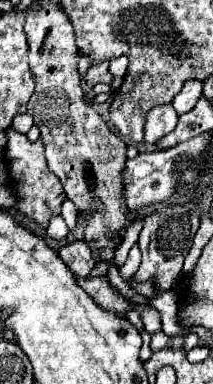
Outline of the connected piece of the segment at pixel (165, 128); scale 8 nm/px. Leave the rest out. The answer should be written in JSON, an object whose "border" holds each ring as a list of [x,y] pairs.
{"border":[[[158,105],[156,109],[152,109],[152,113],[148,113],[144,141],[148,145],[154,145],[164,135],[168,135],[176,125],[178,125],[178,115],[176,115],[174,107],[172,105]]]}

